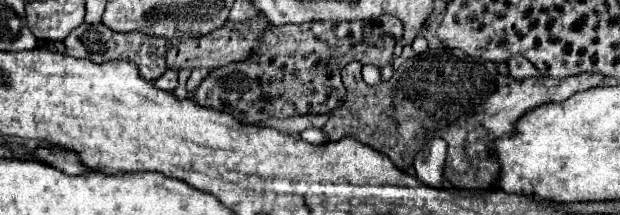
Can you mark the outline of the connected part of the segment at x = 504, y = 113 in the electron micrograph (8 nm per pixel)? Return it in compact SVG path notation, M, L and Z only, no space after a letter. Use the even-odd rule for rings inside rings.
M436 48L418 54L416 58L404 62L394 76L376 86L368 86L362 80L362 64L350 62L344 66L342 82L346 88L346 102L330 112L330 120L322 128L326 134L326 142L336 142L342 138L354 138L372 146L374 150L384 152L398 168L408 170L416 152L432 138L442 138L448 144L446 156L446 180L458 188L464 196L480 196L488 194L498 186L500 180L500 162L494 154L478 158L476 164L466 160L466 136L468 136L468 120L476 114L484 114L482 120L488 140L494 142L504 134L510 134L516 122L532 108L538 108L546 102L564 102L572 94L598 86L600 74L580 74L568 78L526 78L514 80L512 76L502 76L494 62L476 60L460 50L452 48ZM394 110L398 110L398 118L416 116L424 128L420 128L418 138L406 140L398 132L398 118L394 118Z

